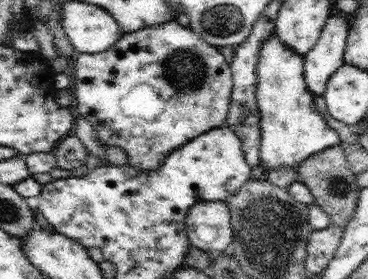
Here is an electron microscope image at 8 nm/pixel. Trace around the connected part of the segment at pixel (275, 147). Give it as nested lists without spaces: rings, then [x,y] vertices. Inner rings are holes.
[[[275,31],[258,53],[255,98],[260,114],[260,163],[265,171],[277,166],[298,169],[309,155],[339,144],[338,134],[327,125],[314,103],[314,96],[304,81],[304,60],[287,46]]]

